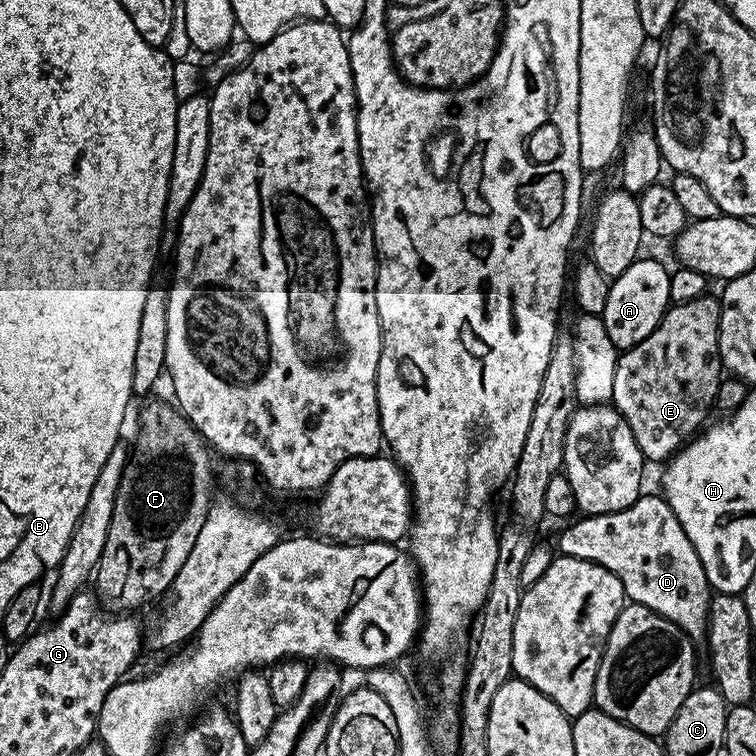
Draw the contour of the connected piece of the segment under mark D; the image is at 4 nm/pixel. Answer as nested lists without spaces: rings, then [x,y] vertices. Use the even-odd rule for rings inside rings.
[[[641,494],[633,504],[626,506],[626,510],[597,516],[581,515],[576,519],[571,521],[573,524],[569,528],[561,530],[556,540],[559,555],[589,560],[610,570],[610,574],[622,582],[625,597],[631,603],[646,606],[674,622],[674,626],[693,642],[707,637],[708,611],[714,589],[708,584],[694,542],[686,538],[682,522],[678,522],[663,495]]]

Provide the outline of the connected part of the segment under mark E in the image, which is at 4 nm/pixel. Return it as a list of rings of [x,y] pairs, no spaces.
[[[705,294],[694,298],[694,302],[672,304],[645,340],[619,353],[611,403],[622,414],[626,426],[630,426],[630,434],[634,434],[634,442],[638,442],[645,461],[667,462],[705,427],[708,411],[713,411],[716,403],[721,379],[720,301],[715,295]]]

